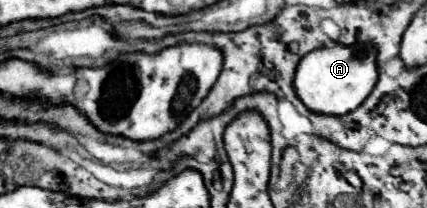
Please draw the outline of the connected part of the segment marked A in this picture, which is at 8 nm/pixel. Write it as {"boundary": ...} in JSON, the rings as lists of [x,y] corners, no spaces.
{"boundary":[[[323,46],[313,52],[309,52],[297,68],[295,74],[295,90],[297,96],[305,102],[305,106],[319,114],[331,114],[331,116],[343,116],[357,106],[363,104],[363,100],[371,94],[373,86],[379,80],[379,68],[377,68],[377,50],[367,50],[373,46]]]}

